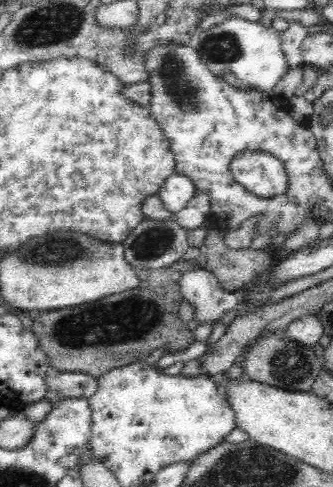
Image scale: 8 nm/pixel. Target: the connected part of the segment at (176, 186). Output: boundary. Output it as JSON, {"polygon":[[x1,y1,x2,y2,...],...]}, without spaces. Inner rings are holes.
{"polygon":[[173,172,169,178,165,179,156,194,159,195,163,207,175,216,176,212,183,210,187,202,195,195,195,184,187,175]]}

